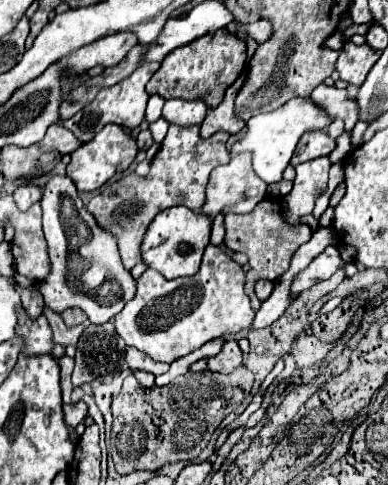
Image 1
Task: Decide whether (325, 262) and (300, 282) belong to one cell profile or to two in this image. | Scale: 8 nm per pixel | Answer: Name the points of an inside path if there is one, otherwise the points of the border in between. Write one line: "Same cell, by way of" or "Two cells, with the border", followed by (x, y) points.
Same cell, by way of (304, 279)

